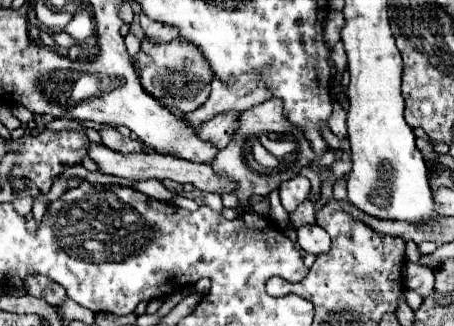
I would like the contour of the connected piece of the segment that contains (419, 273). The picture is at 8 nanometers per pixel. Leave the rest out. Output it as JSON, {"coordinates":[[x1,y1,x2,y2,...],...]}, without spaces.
{"coordinates":[[406,263,402,269,404,281,408,289,414,289,422,297,428,297,434,293,434,273,426,271,426,267,420,267,416,263]]}

